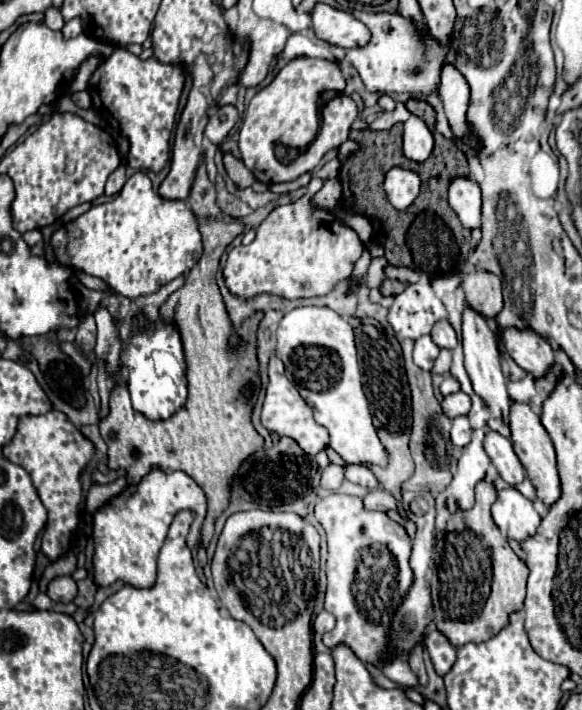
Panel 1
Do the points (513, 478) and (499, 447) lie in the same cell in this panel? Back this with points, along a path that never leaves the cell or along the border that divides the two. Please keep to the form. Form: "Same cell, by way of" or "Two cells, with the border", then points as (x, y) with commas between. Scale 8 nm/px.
Same cell, by way of (510, 478), (511, 465)

